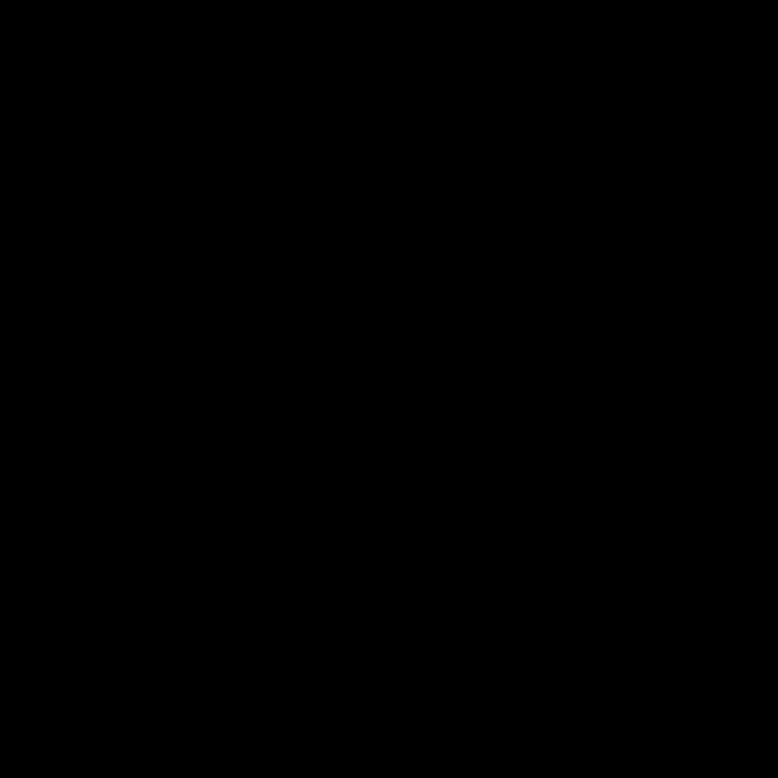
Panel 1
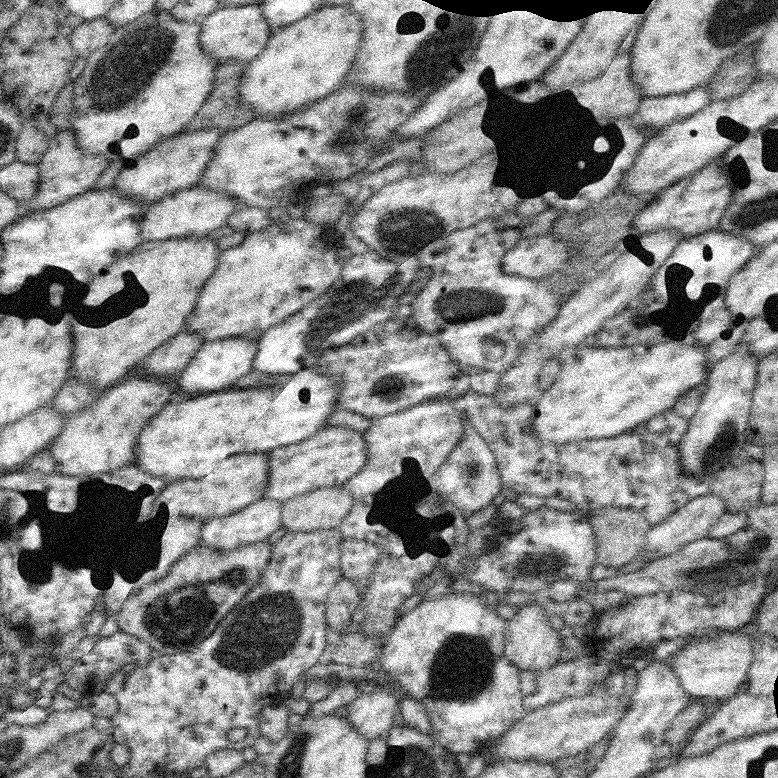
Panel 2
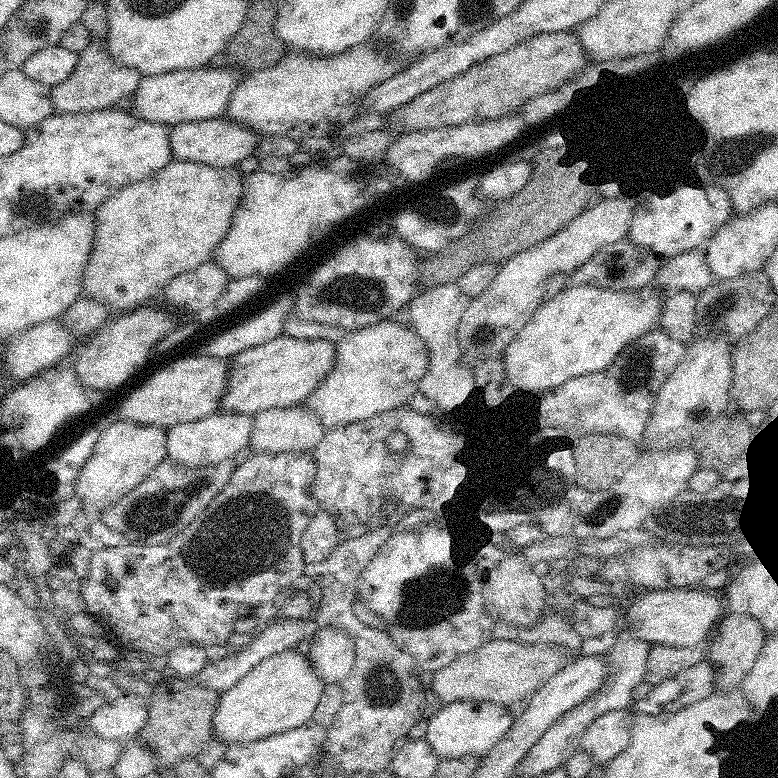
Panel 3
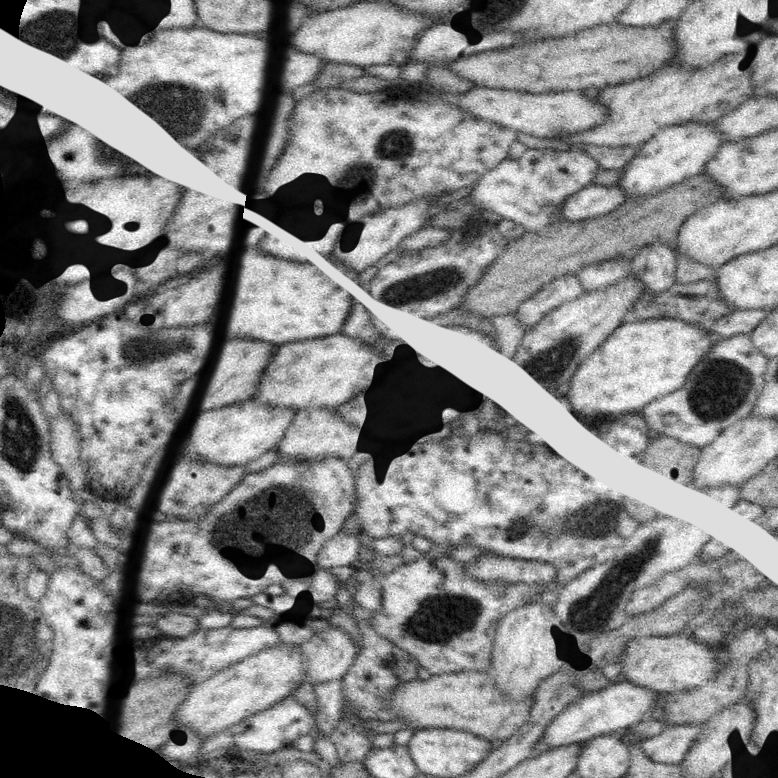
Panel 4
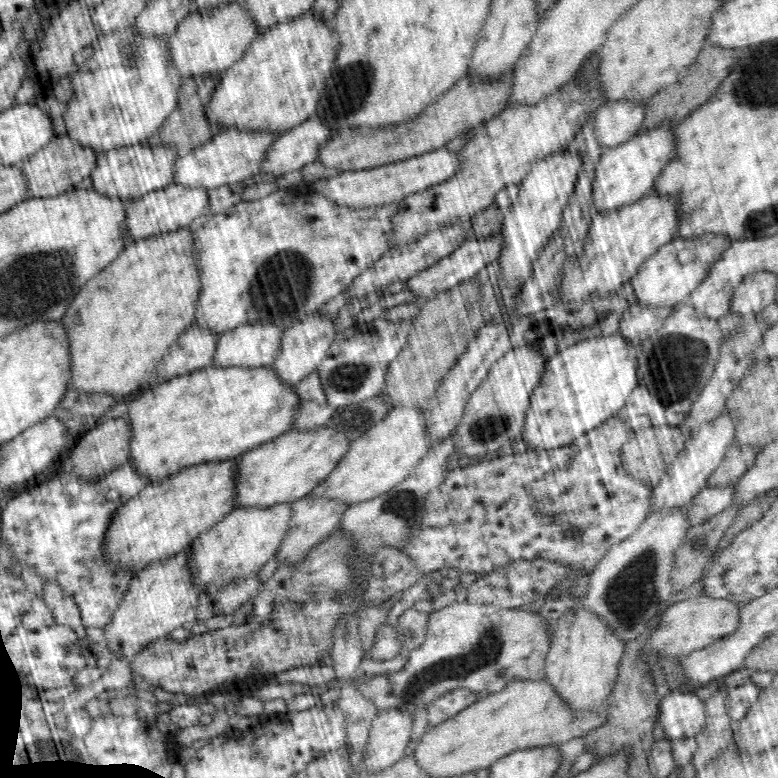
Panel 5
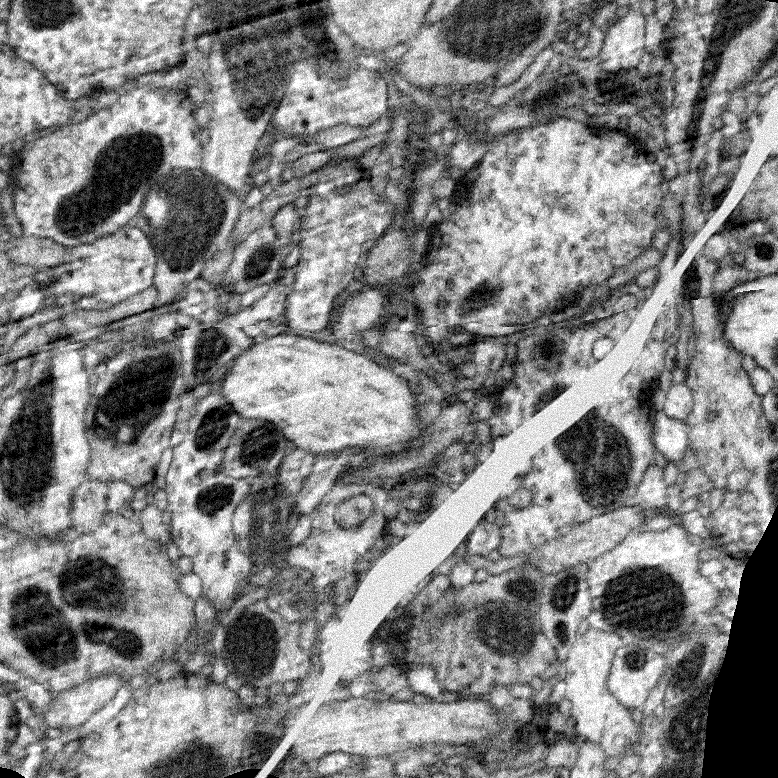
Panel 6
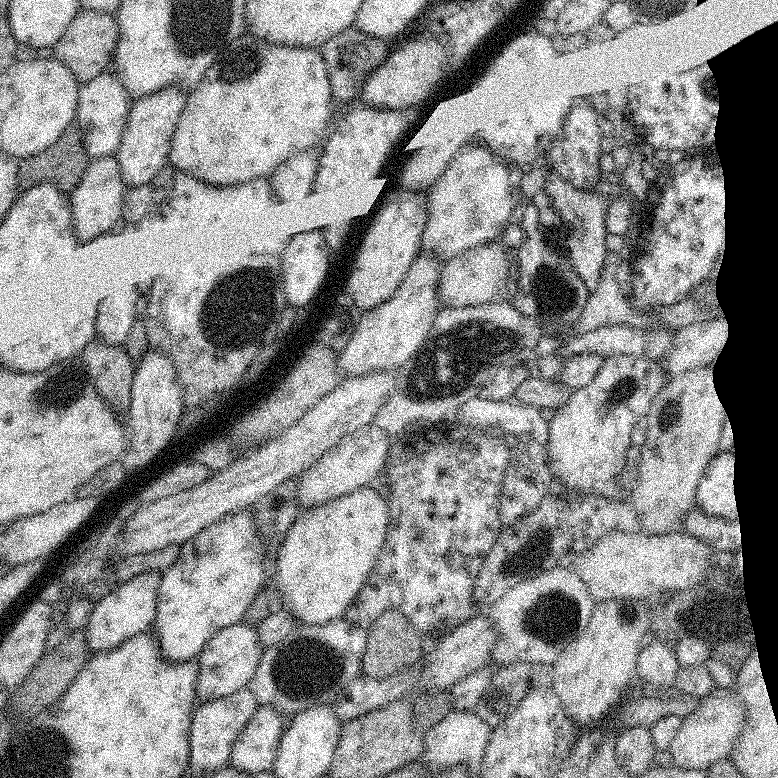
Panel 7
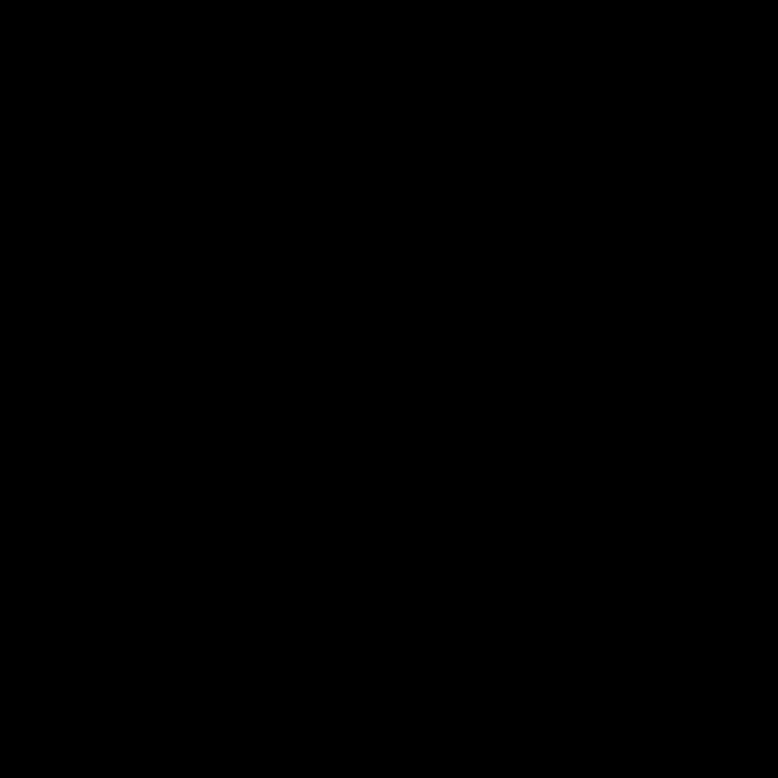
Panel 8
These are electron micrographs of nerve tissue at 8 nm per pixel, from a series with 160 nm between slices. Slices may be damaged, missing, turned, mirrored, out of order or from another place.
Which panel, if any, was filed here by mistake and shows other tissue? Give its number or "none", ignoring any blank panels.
6

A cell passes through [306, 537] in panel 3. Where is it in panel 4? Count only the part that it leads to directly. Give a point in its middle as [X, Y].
[343, 551]

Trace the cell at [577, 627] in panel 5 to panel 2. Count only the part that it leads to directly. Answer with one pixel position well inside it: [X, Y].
[532, 644]

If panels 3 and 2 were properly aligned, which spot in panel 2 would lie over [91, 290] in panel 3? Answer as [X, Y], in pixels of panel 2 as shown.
[56, 397]

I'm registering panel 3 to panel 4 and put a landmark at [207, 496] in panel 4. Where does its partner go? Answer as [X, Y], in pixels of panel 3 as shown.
[177, 519]

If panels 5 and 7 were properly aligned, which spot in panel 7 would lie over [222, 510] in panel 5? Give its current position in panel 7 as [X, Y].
[407, 203]

